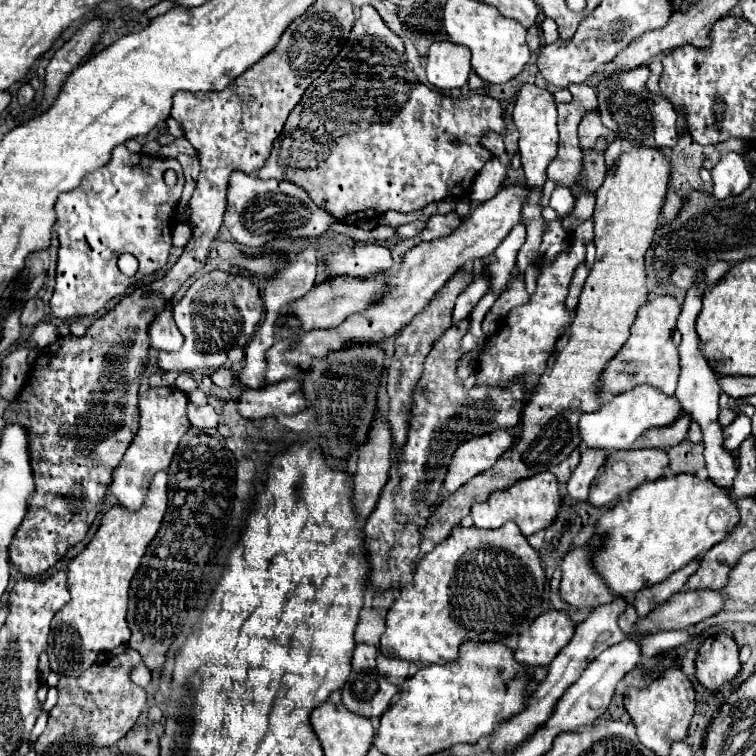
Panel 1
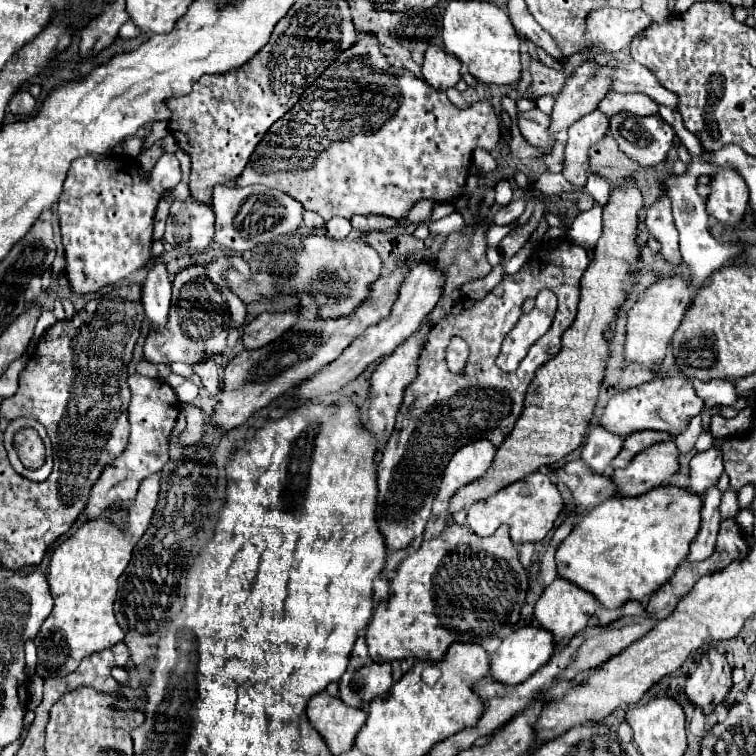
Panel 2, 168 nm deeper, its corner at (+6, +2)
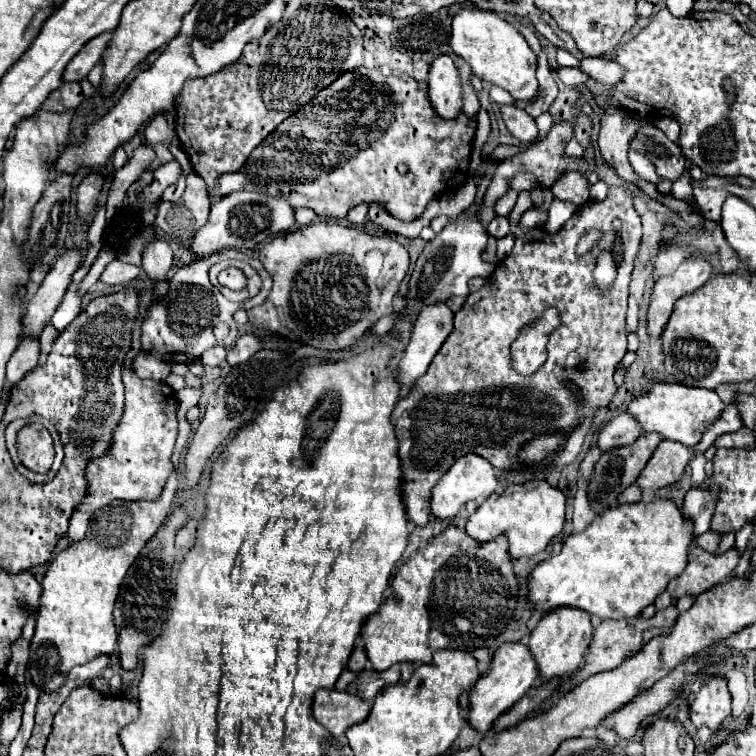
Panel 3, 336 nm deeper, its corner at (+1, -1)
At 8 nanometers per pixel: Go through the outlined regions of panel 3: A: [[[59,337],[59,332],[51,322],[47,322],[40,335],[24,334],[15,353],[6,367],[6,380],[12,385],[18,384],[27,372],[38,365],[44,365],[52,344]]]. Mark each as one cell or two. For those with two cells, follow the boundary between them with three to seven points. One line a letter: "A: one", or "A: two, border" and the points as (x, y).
A: two, border (40, 335), (39, 350), (38, 364)

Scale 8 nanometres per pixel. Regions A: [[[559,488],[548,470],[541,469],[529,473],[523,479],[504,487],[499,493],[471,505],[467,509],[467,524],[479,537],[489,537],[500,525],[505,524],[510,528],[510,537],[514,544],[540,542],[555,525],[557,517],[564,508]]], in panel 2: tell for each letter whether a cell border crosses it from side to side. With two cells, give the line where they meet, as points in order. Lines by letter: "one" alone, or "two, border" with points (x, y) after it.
A: one

